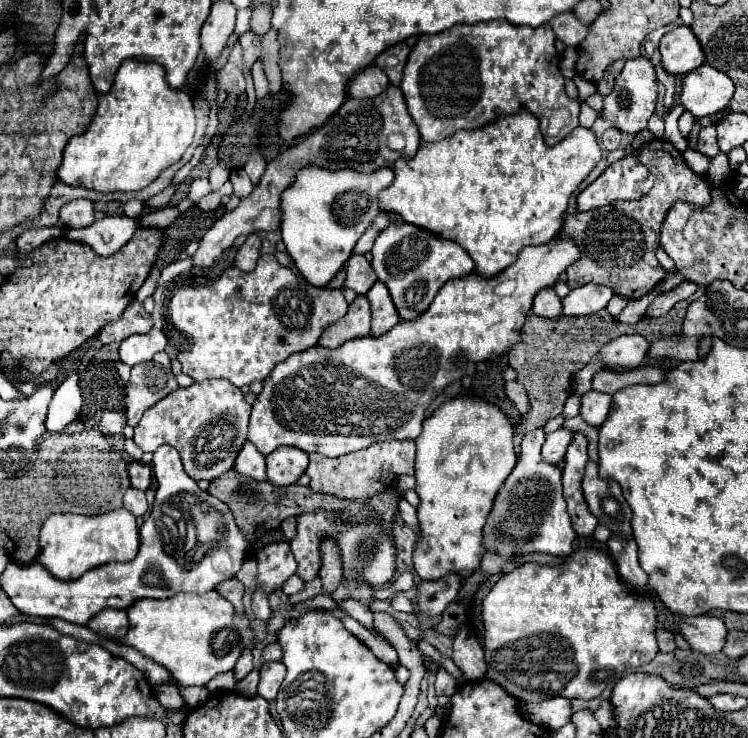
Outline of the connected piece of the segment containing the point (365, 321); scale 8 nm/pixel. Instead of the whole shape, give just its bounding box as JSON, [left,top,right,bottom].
[318,295,372,347]

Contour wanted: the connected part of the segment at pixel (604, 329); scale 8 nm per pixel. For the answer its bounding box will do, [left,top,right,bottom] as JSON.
[508,301,686,435]

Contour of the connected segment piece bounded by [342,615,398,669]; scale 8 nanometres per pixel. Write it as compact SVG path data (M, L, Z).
M344 615L344 617L342 617L342 623L344 623L344 627L346 627L352 635L356 635L360 641L364 641L378 659L382 659L384 663L388 663L388 665L394 667L394 669L398 667L396 649L394 649L386 639L382 639L382 635L376 635L372 629L364 627L364 625L358 623L356 619L352 619L350 615Z

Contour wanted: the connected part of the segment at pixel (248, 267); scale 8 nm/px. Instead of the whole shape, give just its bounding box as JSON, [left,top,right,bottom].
[234,233,262,271]

